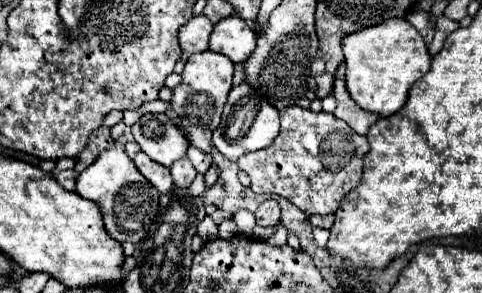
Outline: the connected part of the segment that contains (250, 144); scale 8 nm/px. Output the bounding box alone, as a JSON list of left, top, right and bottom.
[214,82,280,162]

